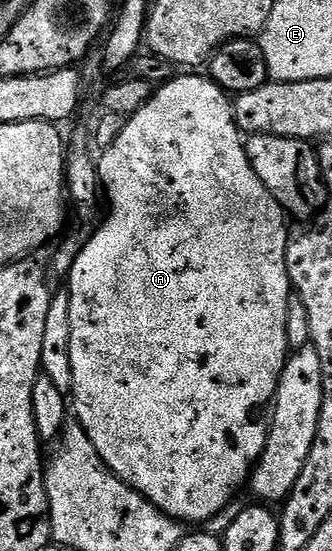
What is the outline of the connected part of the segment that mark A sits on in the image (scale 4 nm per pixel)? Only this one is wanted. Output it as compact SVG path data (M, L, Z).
M179 73L175 79L156 86L151 100L145 105L141 105L141 109L137 109L137 113L129 116L124 122L117 141L113 141L113 145L109 145L100 154L103 156L98 156L97 166L101 191L105 196L106 206L107 203L111 206L111 212L108 215L106 212L105 218L95 231L95 235L87 242L85 249L81 249L81 253L77 257L69 276L69 282L71 282L71 288L69 288L71 296L69 301L69 329L71 330L69 361L73 365L73 385L69 392L69 403L73 408L74 418L83 426L85 433L89 433L89 441L93 441L93 449L97 449L101 461L105 461L105 465L117 478L125 481L137 493L141 493L157 510L165 512L169 518L180 520L184 524L195 523L191 525L206 524L208 519L213 518L217 513L221 513L221 509L225 509L227 504L238 496L235 494L242 487L244 490L248 486L251 472L254 471L255 464L258 463L261 453L265 449L269 430L268 408L272 406L275 390L279 387L279 378L283 372L284 365L287 364L289 354L287 334L285 333L285 317L287 316L287 302L293 298L291 278L287 275L289 216L283 210L283 206L273 197L273 193L269 193L269 189L265 189L265 185L261 185L261 177L257 177L257 173L249 161L245 136L239 130L239 126L235 124L235 109L232 96L228 92L221 90L206 74L199 74L203 73Z

